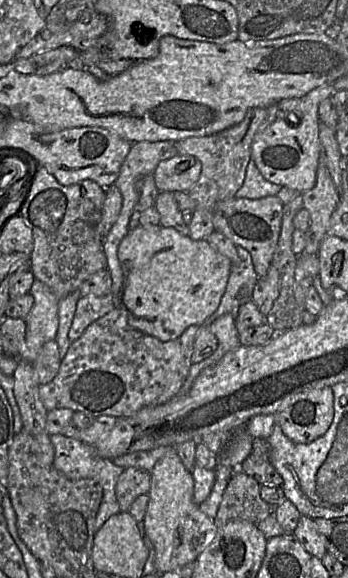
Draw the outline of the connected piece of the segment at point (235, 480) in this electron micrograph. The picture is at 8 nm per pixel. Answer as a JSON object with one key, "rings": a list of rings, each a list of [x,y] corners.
{"rings":[[[238,470],[227,483],[214,521],[219,526],[234,520],[257,524],[273,513],[276,506],[261,498],[256,479]]]}

